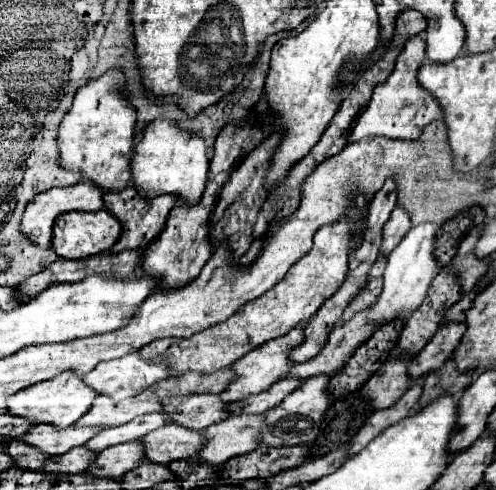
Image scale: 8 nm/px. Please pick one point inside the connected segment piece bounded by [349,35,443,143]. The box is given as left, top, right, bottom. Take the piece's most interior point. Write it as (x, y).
(399, 109)

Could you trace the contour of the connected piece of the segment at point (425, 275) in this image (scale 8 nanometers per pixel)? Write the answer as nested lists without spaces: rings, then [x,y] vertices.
[[[421,223],[409,229],[409,233],[403,237],[403,241],[391,251],[387,257],[387,269],[385,269],[385,285],[383,293],[375,301],[369,321],[381,323],[381,321],[393,321],[397,317],[409,317],[417,305],[423,303],[427,289],[433,281],[433,277],[439,273],[437,257],[435,257],[435,233],[439,231],[441,223]]]

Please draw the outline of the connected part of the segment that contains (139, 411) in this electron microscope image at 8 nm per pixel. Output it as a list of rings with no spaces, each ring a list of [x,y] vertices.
[[[97,397],[89,413],[77,421],[79,427],[83,425],[99,425],[99,427],[115,427],[123,425],[139,415],[161,411],[163,405],[159,401],[141,401],[141,399],[125,399],[113,401],[111,397]]]

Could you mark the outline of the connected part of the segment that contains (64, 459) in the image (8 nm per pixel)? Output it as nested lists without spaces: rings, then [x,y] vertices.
[[[85,445],[71,449],[69,453],[63,453],[61,457],[47,457],[43,471],[47,473],[83,473],[85,469],[89,469],[89,465],[93,463],[93,457],[97,457],[97,453],[89,453],[89,449],[85,449]]]

